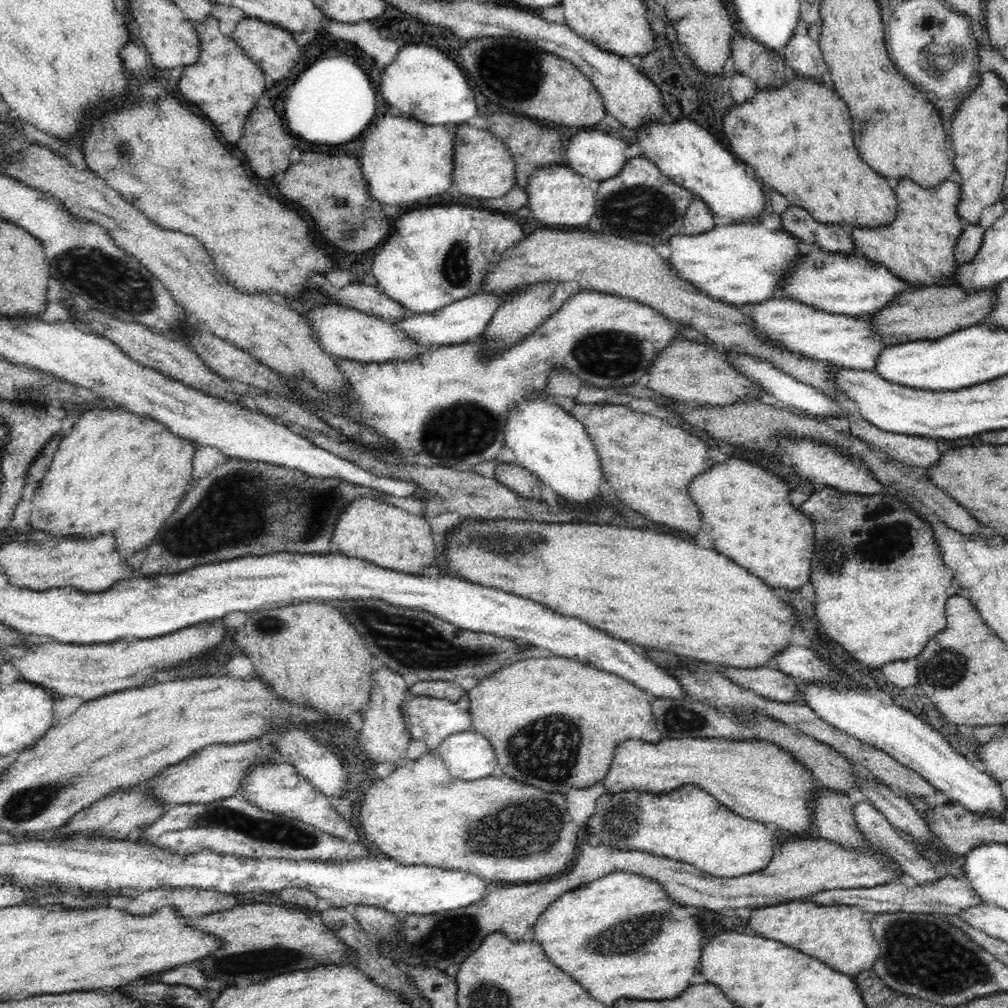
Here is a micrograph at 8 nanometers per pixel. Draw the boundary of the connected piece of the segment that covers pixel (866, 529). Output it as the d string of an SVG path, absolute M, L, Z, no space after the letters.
M825 487L815 490L799 507L811 517L815 530L811 583L816 586L813 606L822 634L828 634L828 640L842 644L846 652L869 667L918 656L926 642L946 628L944 604L955 573L938 555L932 527L913 514L905 499L888 493L857 495Z

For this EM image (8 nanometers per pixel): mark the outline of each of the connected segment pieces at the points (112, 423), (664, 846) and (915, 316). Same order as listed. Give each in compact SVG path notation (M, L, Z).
M117 406L116 410L90 410L61 438L48 469L32 495L30 524L58 536L114 534L114 544L124 558L148 548L165 520L178 508L192 480L196 443L181 439L154 419L133 415Z
M685 785L663 795L624 791L600 796L586 830L587 836L600 844L674 857L720 877L758 872L774 852L771 826L740 817L698 785Z
M917 286L912 291L905 293L891 307L870 315L876 321L876 329L883 336L887 345L898 345L909 341L932 341L949 333L957 332L958 329L968 328L982 322L985 314L992 310L994 304L994 289L984 288L972 295L968 295L956 286L942 287Z

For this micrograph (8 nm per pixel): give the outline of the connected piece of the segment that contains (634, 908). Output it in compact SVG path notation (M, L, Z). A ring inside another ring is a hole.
M614 871L550 901L533 922L530 939L546 952L550 962L570 974L594 998L614 1004L618 998L666 1000L676 996L676 992L684 992L696 974L704 926L704 918L692 915L688 906L672 902L657 883L642 875Z

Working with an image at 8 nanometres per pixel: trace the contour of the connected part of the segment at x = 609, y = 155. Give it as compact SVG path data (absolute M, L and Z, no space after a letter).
M600 130L578 132L565 140L565 163L590 180L608 180L624 168L627 143Z

